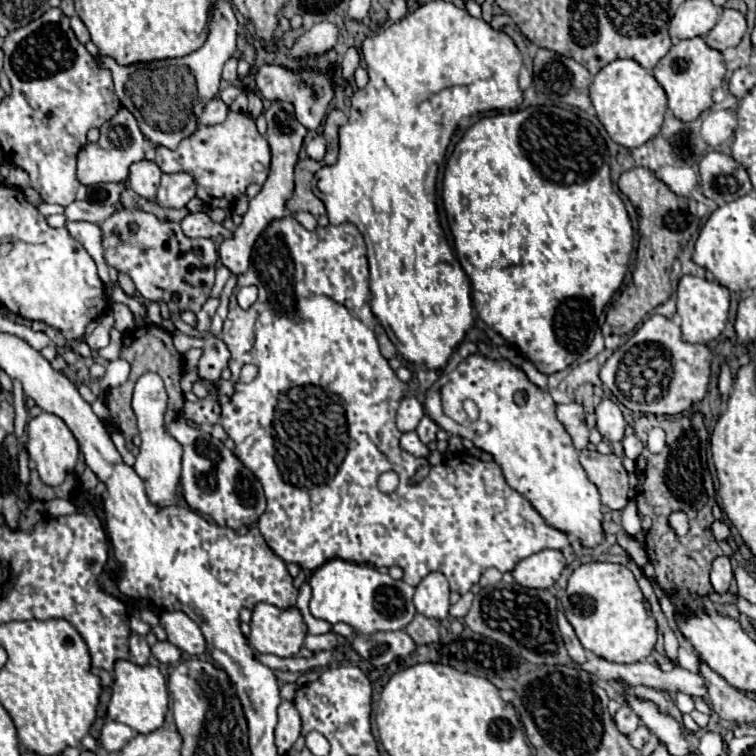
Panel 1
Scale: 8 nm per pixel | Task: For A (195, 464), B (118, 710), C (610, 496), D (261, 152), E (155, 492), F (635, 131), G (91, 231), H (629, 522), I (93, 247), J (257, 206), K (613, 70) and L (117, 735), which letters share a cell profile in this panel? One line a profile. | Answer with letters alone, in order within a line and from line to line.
A
B
C
D
E
F K
G I
H
J
L

